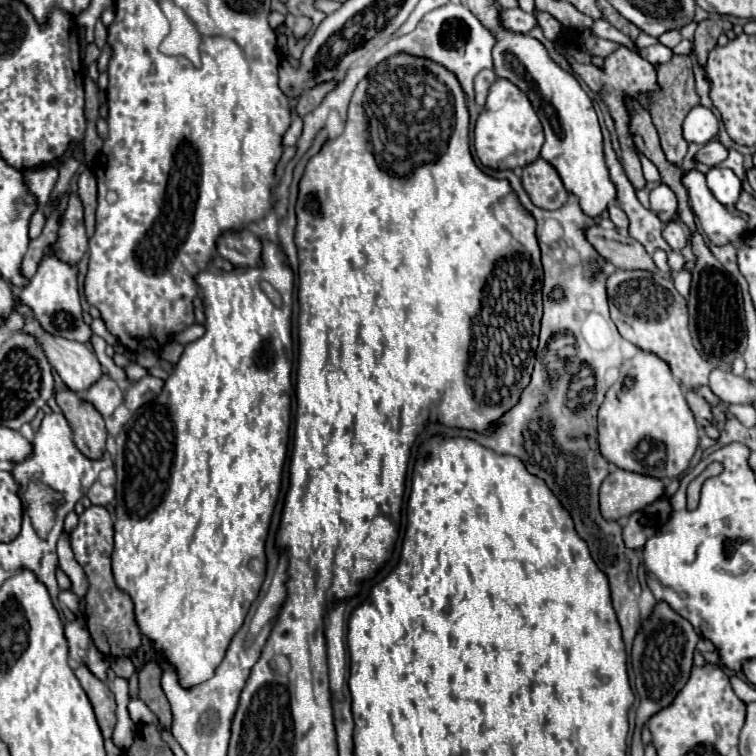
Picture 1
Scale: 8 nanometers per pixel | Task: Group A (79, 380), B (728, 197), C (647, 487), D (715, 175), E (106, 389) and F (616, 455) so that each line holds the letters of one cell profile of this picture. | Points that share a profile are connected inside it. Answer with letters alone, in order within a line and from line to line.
A
B D
C
E
F

